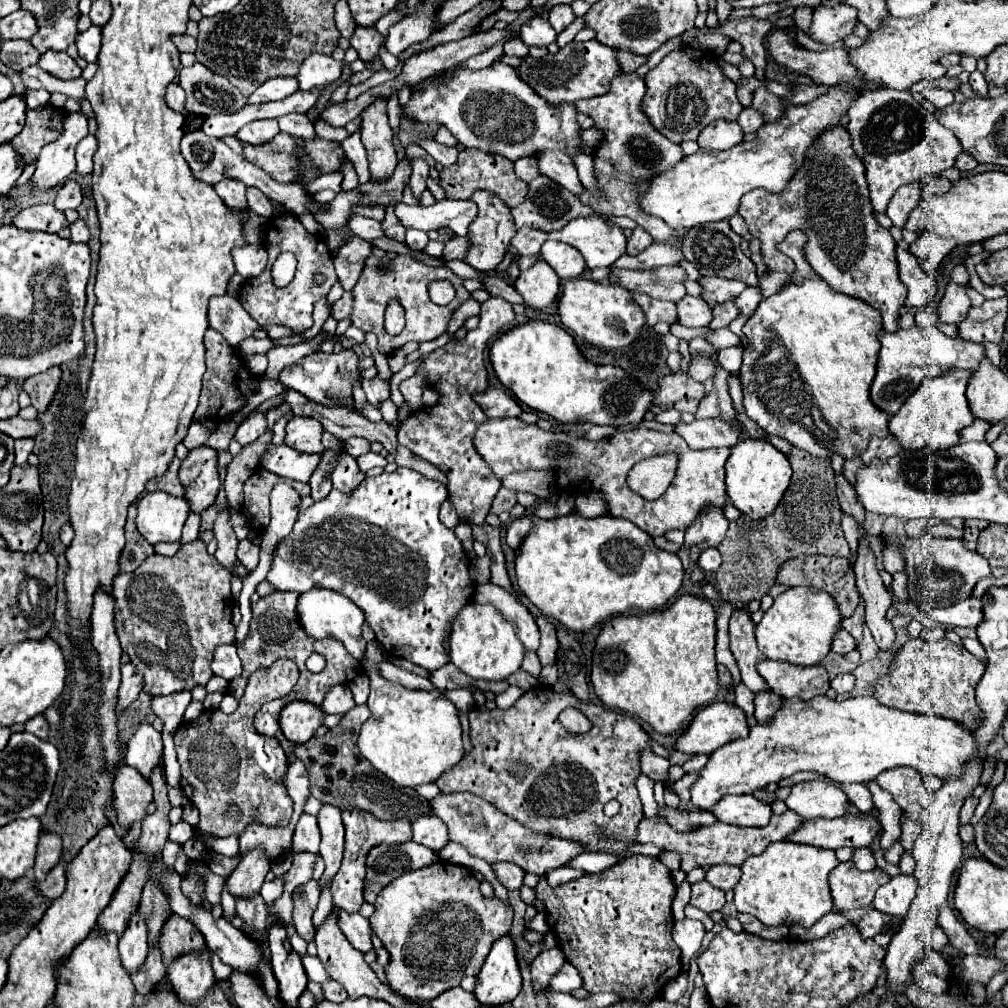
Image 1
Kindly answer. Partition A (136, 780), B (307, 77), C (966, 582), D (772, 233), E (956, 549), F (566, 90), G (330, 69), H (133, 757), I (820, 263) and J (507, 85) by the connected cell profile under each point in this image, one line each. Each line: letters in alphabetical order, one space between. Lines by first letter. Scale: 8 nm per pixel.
A
B G
C E
D I
F
H
J

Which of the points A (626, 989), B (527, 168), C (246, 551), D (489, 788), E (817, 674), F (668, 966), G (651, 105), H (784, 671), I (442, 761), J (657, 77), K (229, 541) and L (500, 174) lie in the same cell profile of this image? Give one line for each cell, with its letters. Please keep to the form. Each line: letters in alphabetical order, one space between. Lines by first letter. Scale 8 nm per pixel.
A F
B
C
D
E H
G J
I
K
L

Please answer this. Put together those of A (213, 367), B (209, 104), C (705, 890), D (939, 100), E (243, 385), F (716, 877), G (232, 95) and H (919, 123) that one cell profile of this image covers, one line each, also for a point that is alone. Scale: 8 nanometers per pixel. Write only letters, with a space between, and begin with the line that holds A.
A E
B G
C
D
F
H

